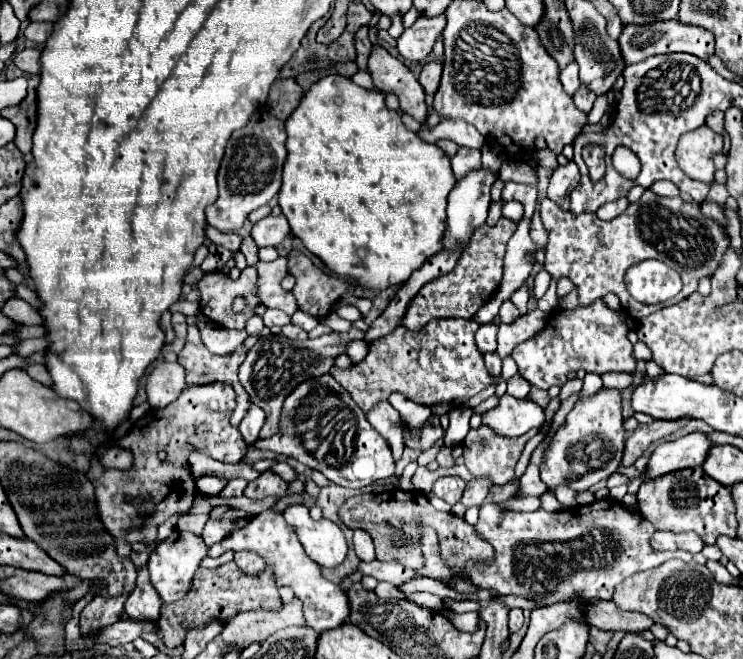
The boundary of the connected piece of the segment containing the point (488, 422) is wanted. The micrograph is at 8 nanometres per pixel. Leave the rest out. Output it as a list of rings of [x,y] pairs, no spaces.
[[[504,394],[496,408],[482,414],[482,424],[494,434],[514,438],[532,428],[540,428],[544,424],[544,410],[532,400],[518,400]]]

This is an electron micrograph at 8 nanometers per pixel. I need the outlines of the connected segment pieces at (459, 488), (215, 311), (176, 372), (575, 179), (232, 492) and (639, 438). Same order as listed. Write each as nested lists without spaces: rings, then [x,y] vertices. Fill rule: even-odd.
[[[444,476],[444,478],[438,478],[434,482],[432,492],[438,498],[446,500],[448,504],[456,504],[462,498],[462,494],[464,494],[464,486],[466,486],[466,482],[462,478],[458,478],[458,476]]]
[[[250,266],[240,272],[238,280],[232,280],[218,272],[204,274],[198,282],[198,288],[202,292],[200,312],[222,328],[242,330],[256,304],[260,304],[260,300],[256,298],[256,268]],[[238,296],[246,300],[246,308],[242,312],[232,310],[232,302]]]
[[[160,362],[146,378],[146,396],[152,408],[166,408],[186,388],[184,368],[180,364]]]
[[[568,162],[566,166],[558,166],[550,178],[548,198],[562,210],[568,210],[568,194],[576,188],[578,182],[580,182],[580,172],[574,162]]]
[[[234,478],[226,488],[224,488],[224,492],[220,494],[222,498],[234,498],[234,496],[242,496],[242,490],[246,488],[246,484],[248,484],[248,480],[244,480],[244,478]]]
[[[686,418],[682,422],[652,422],[652,424],[640,424],[626,440],[626,450],[624,450],[624,458],[622,458],[622,466],[632,466],[640,454],[656,440],[666,438],[668,434],[676,432],[680,426],[684,426],[684,422],[688,422]]]

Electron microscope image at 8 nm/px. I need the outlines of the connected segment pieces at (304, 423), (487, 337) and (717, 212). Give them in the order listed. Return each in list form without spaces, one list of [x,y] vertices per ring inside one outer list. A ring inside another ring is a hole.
[[[330,374],[302,382],[284,402],[278,434],[258,440],[254,448],[292,456],[344,488],[360,490],[394,476],[390,444],[370,426],[366,414]]]
[[[480,324],[480,330],[476,332],[476,346],[482,356],[496,350],[496,332],[498,332],[498,326]]]
[[[704,202],[704,204],[702,204],[702,210],[704,210],[704,214],[706,214],[708,218],[714,218],[714,220],[718,220],[722,226],[726,226],[726,218],[724,218],[722,208],[720,208],[718,204],[714,204],[714,202]]]

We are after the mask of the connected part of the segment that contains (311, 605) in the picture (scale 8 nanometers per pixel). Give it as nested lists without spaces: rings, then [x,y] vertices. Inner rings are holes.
[[[266,510],[254,516],[244,530],[236,530],[230,536],[230,550],[252,550],[260,554],[266,560],[266,564],[272,566],[272,570],[276,570],[278,588],[288,586],[302,600],[306,624],[314,628],[316,632],[340,628],[348,620],[350,604],[348,604],[346,592],[322,576],[320,566],[316,566],[316,562],[312,562],[304,554],[304,548],[298,542],[296,532],[286,524],[282,514]]]

